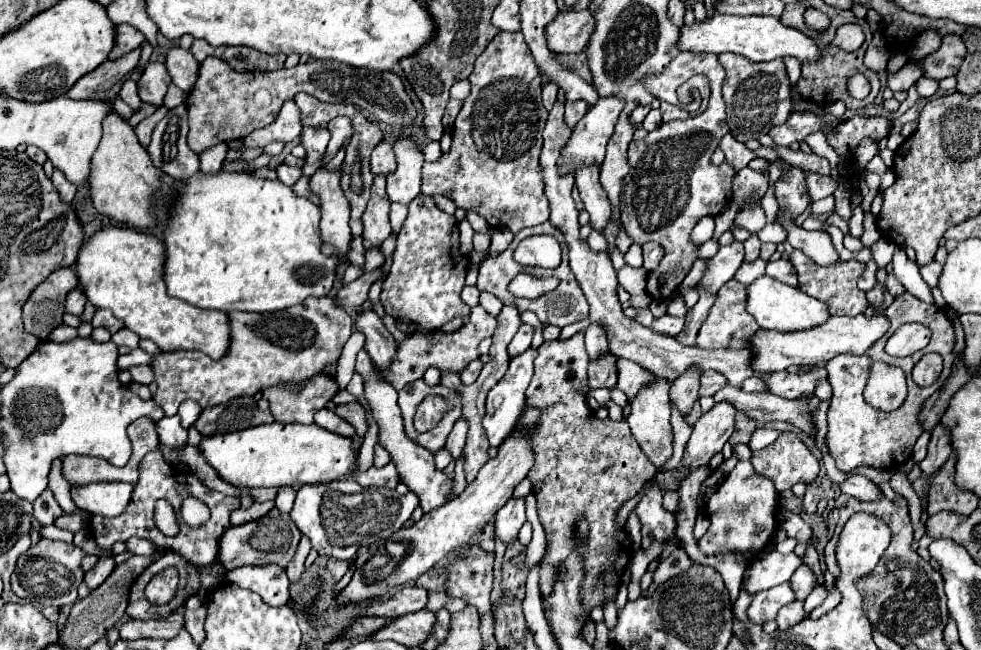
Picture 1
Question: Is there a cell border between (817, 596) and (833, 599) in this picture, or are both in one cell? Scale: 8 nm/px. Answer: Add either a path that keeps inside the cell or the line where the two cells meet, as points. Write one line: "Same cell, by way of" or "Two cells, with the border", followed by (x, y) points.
Two cells, with the border (809, 617), (810, 613), (816, 607), (819, 607), (824, 602), (824, 599), (826, 599), (827, 589)

